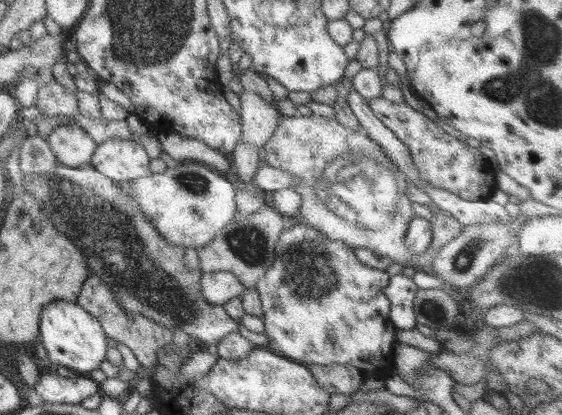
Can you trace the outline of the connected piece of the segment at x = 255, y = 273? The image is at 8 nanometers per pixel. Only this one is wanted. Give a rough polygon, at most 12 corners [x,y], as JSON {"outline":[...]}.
{"outline":[[268,206],[199,247],[199,270],[254,288],[292,219]]}

